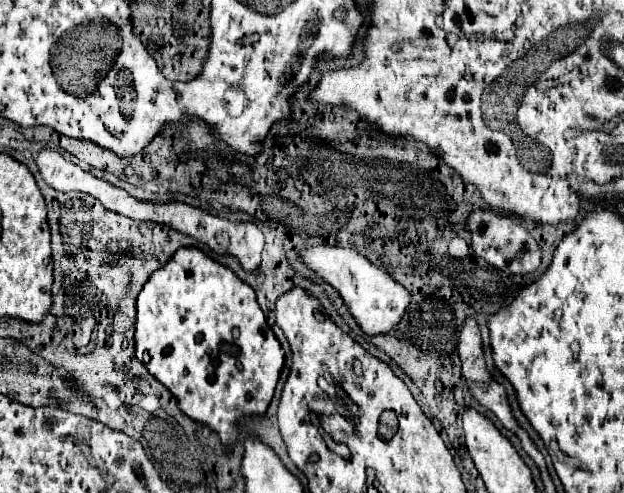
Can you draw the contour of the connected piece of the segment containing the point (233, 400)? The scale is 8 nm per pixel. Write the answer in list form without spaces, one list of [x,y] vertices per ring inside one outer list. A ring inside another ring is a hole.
[[[184,247],[180,251],[176,251],[176,255],[160,269],[160,271],[154,271],[150,275],[150,279],[144,283],[140,295],[138,295],[138,301],[136,301],[136,309],[138,309],[138,315],[136,315],[135,321],[135,353],[136,357],[144,363],[144,367],[148,369],[150,375],[154,375],[178,401],[178,407],[180,411],[186,415],[186,417],[192,417],[196,419],[196,423],[208,427],[210,431],[214,431],[222,443],[222,447],[226,451],[230,451],[236,443],[238,443],[238,433],[240,433],[240,421],[244,417],[254,417],[254,415],[264,415],[272,397],[274,397],[274,389],[276,389],[276,383],[278,383],[278,377],[280,377],[280,371],[284,367],[284,351],[278,343],[278,339],[274,337],[272,329],[268,327],[266,319],[264,319],[264,313],[256,301],[256,295],[254,295],[254,289],[246,283],[242,283],[228,267],[220,265],[218,261],[210,259],[206,253],[202,253],[200,249],[196,247]]]

